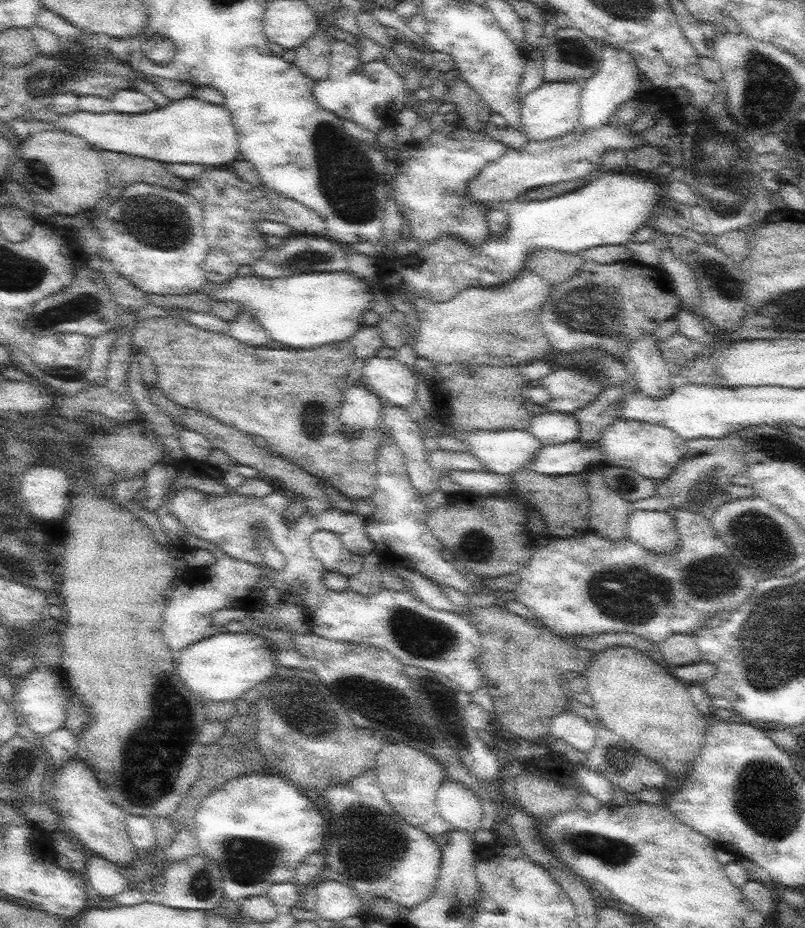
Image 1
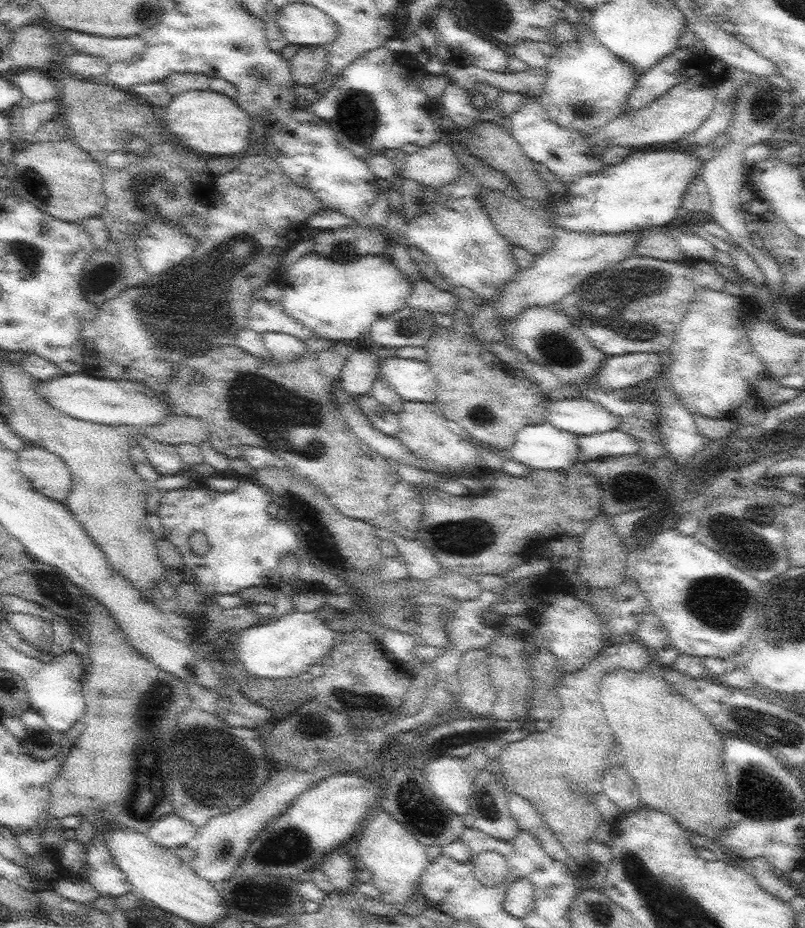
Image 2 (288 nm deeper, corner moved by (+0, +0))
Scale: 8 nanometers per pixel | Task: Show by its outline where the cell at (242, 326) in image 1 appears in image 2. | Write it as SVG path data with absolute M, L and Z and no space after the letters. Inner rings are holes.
M263 332L261 334L265 350L277 364L293 364L305 354L303 340L283 334L283 332Z

